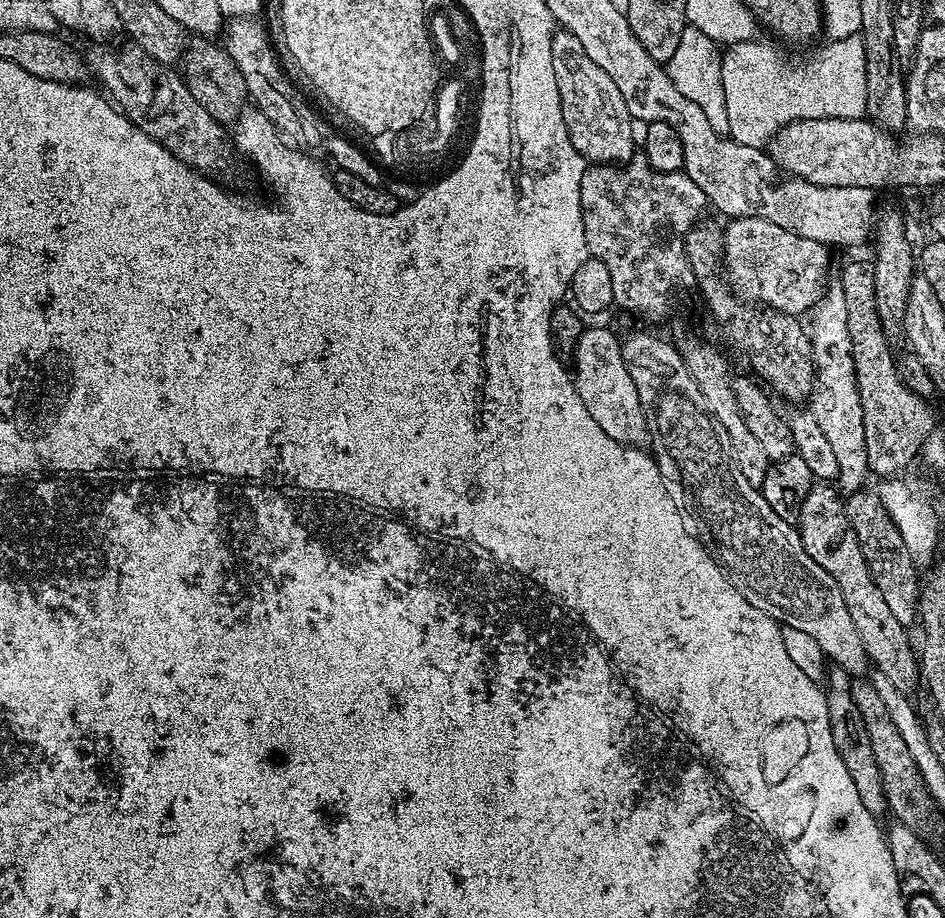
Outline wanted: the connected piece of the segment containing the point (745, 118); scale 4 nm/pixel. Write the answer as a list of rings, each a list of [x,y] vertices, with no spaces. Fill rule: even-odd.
[[[857,34],[824,42],[824,45],[809,60],[788,64],[788,60],[772,44],[763,44],[760,38],[729,43],[723,49],[722,94],[726,94],[726,119],[730,122],[727,135],[742,142],[742,146],[764,148],[772,137],[795,120],[817,120],[818,118],[846,118],[863,120],[866,110],[866,50],[862,38]]]

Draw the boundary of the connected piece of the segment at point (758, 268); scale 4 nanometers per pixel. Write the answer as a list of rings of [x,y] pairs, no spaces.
[[[738,216],[729,219],[727,224],[728,229],[725,227],[722,232],[722,268],[728,283],[732,286],[732,291],[749,302],[776,308],[791,316],[799,317],[800,312],[807,313],[820,299],[829,279],[827,278],[829,249],[810,238],[802,238],[790,230],[782,230],[782,226],[766,222],[766,218]]]

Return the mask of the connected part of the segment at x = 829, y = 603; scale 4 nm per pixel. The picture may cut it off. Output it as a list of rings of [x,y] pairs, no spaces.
[[[636,332],[633,336],[623,337],[620,349],[630,370],[630,378],[634,378],[634,386],[638,386],[638,402],[644,411],[648,440],[652,444],[650,455],[656,462],[656,471],[662,474],[666,490],[682,514],[684,531],[705,546],[716,543],[714,552],[719,563],[742,585],[750,606],[758,606],[762,614],[774,618],[784,628],[810,634],[835,667],[844,668],[853,677],[863,677],[869,671],[870,661],[864,652],[858,629],[850,618],[850,610],[846,610],[846,602],[842,602],[838,582],[834,582],[834,578],[826,574],[826,570],[822,570],[810,554],[806,554],[799,531],[789,521],[778,518],[778,514],[770,510],[770,502],[766,502],[764,493],[750,486],[750,482],[746,482],[744,475],[738,471],[738,466],[734,466],[720,438],[720,430],[706,410],[706,402],[702,402],[698,382],[690,378],[690,370],[686,370],[677,345],[652,332]]]

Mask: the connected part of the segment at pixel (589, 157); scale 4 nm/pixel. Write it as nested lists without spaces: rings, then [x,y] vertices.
[[[553,31],[552,57],[556,93],[562,102],[562,118],[576,152],[592,164],[620,166],[633,159],[634,121],[630,110],[626,110],[626,102],[618,86],[614,86],[614,78],[610,78],[602,66],[594,66],[586,50],[582,50],[582,42],[568,31]]]

